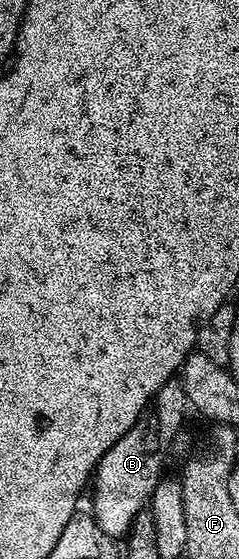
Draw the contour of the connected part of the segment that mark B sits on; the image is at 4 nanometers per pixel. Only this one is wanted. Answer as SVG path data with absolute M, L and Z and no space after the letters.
M169 381L158 389L140 420L100 459L90 487L90 510L100 527L101 536L127 536L134 517L149 506L154 489L165 474L164 458L176 439L176 430L184 423L184 414L189 411L190 404L181 384Z

